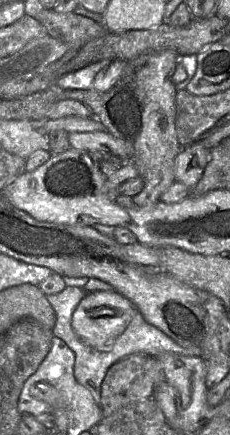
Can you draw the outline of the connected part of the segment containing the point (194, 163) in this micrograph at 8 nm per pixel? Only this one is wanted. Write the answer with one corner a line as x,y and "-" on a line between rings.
200,143
183,147
174,162
175,180
193,189
201,179
210,158
211,150

